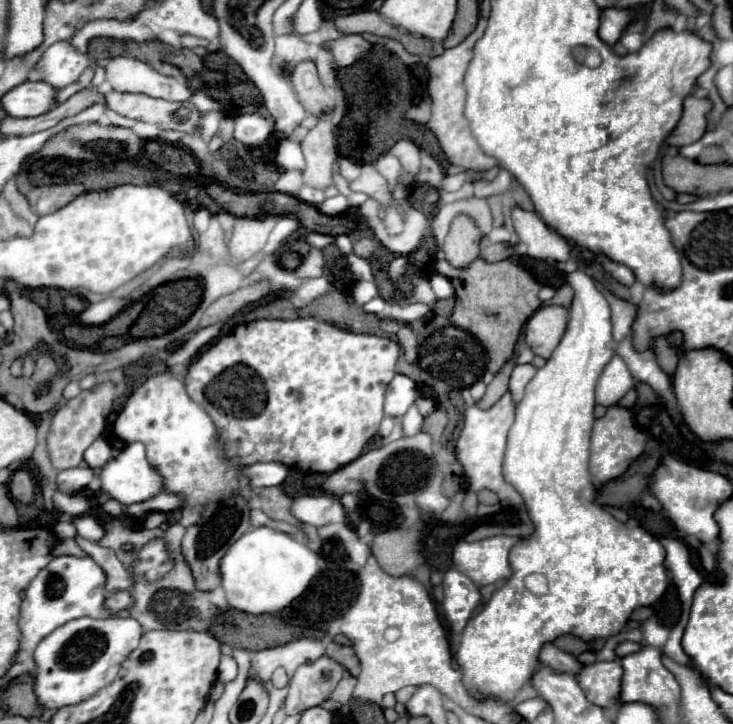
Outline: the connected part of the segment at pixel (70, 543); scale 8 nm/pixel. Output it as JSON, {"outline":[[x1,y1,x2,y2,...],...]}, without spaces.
{"outline":[[63,539,61,543,57,543,55,553,59,553,59,555,77,555,77,557,85,555,85,551,73,539]]}

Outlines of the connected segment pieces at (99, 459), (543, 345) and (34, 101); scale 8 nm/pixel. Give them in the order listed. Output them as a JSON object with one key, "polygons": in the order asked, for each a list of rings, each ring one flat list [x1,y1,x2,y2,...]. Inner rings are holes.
{"polygons":[[[99,437,87,451,85,451,85,463,93,469,101,469,109,459,113,459,115,451,109,445,109,441,105,437]],[[555,305,541,307,531,315,525,329,525,341,535,351,535,355,541,355,545,359,553,355,557,343,561,341,561,335,565,335,567,321,569,311,565,307]],[[21,83,3,97,3,109,9,117,37,117,57,107,57,89,49,83]]]}

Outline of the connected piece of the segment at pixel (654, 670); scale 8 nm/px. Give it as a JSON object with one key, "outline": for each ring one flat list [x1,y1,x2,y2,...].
{"outline":[[649,645,649,647,643,647,641,651,637,651,637,653,633,653,633,655,627,655,627,657,621,661,621,665,623,665,623,669,625,669,625,673,623,673,623,691,621,691,621,701,623,701,623,703,641,701,641,703,653,705,653,699,663,701,665,697,669,697,669,695,665,695,665,693,653,693,653,691,659,691,659,689,663,689,663,691,667,691,667,689,679,689,679,683,675,681,673,673,667,671,667,669,663,667,663,663,661,663,661,649,659,649,659,647,651,647,651,645]]}

